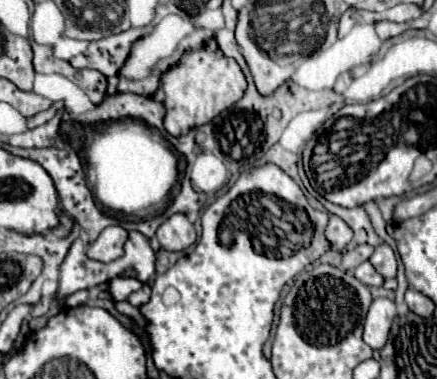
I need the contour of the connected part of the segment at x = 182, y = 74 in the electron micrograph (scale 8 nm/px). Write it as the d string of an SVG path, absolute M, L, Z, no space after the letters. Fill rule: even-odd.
M201 48L201 50L187 52L181 58L181 62L163 76L161 88L167 96L165 130L177 138L197 126L209 124L213 116L219 116L221 112L225 112L225 108L231 108L237 100L241 100L247 88L247 80L233 58Z

